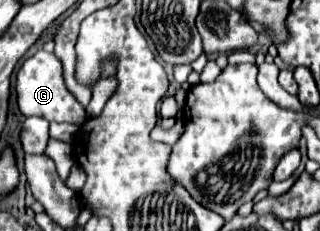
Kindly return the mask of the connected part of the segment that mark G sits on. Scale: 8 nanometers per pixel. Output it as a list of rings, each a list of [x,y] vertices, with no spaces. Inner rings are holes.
[[[38,50],[22,64],[22,68],[18,70],[16,90],[18,90],[18,108],[24,116],[40,116],[48,122],[70,122],[70,124],[86,120],[84,106],[72,96],[72,92],[68,92],[64,84],[60,60],[46,50]]]

